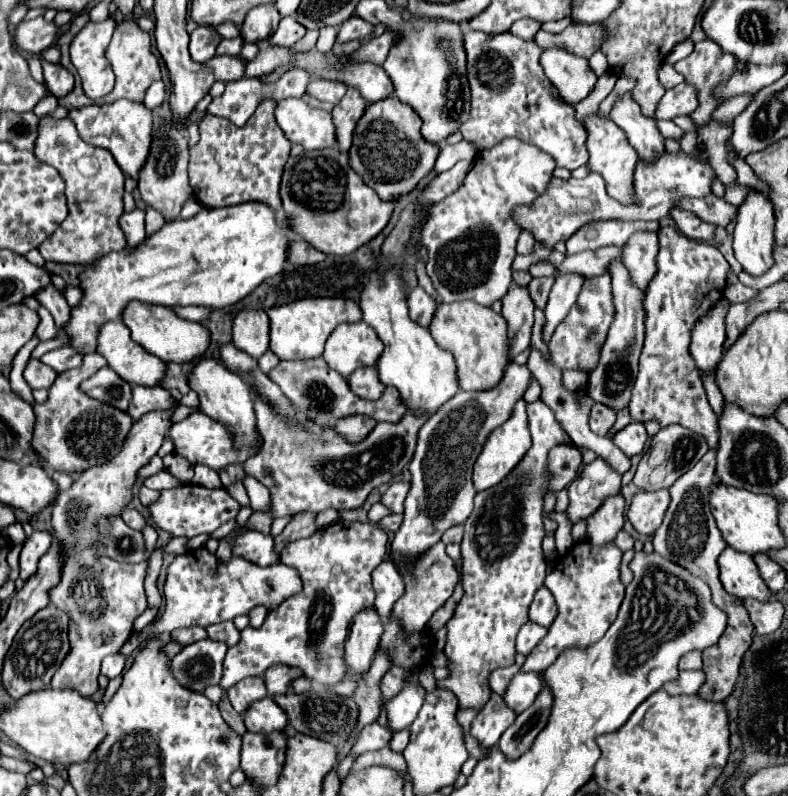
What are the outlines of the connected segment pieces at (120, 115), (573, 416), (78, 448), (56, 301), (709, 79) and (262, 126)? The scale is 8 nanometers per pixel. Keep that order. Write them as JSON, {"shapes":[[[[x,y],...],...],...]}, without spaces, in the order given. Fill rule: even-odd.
{"shapes":[[[[116,100],[114,104],[104,106],[92,104],[72,110],[70,118],[76,124],[78,134],[84,142],[110,150],[122,172],[138,178],[138,172],[144,166],[144,158],[148,156],[148,148],[152,142],[152,112],[144,104],[132,100]]],[[[530,346],[530,356],[528,356],[528,364],[526,364],[526,366],[530,368],[530,372],[532,372],[532,374],[538,378],[538,382],[542,384],[542,400],[556,412],[556,418],[560,420],[560,424],[564,424],[564,430],[570,434],[572,442],[574,442],[576,446],[592,448],[598,456],[604,456],[604,460],[608,460],[620,474],[624,474],[624,472],[630,468],[628,456],[626,456],[624,452],[620,452],[620,450],[614,446],[614,442],[612,442],[610,438],[600,438],[600,436],[596,436],[596,434],[590,430],[590,426],[588,426],[590,408],[592,408],[592,404],[594,404],[592,398],[590,398],[588,394],[582,394],[582,392],[570,392],[570,390],[566,390],[564,384],[562,384],[562,370],[556,368],[552,362],[548,362],[546,356],[544,356],[538,348],[534,348],[534,346]]],[[[98,352],[84,356],[82,366],[60,372],[56,382],[48,390],[48,400],[44,404],[34,406],[36,426],[34,426],[32,444],[40,454],[44,462],[44,470],[48,474],[52,474],[54,470],[84,472],[120,454],[122,444],[134,420],[130,418],[128,412],[122,412],[110,404],[100,404],[100,400],[84,396],[80,390],[80,384],[92,374],[96,374],[102,366],[106,366],[106,360]]],[[[52,284],[44,286],[42,290],[38,290],[38,292],[34,294],[34,298],[36,298],[44,308],[50,310],[50,314],[54,316],[58,328],[60,328],[60,324],[64,324],[64,320],[68,320],[68,308],[70,308],[70,306],[68,306],[64,294],[62,294],[60,290],[56,290]]],[[[702,40],[696,44],[694,52],[676,62],[674,68],[684,76],[684,80],[696,88],[698,92],[698,108],[692,112],[692,118],[698,124],[708,124],[712,110],[720,104],[718,100],[712,100],[712,88],[732,72],[732,64],[736,58],[732,54],[724,54],[724,50],[712,42],[712,40]]],[[[264,98],[256,112],[252,114],[250,122],[246,122],[242,128],[232,124],[230,120],[224,120],[220,116],[204,114],[200,122],[200,142],[196,148],[190,148],[190,186],[194,190],[194,198],[206,206],[206,208],[224,208],[224,206],[234,206],[234,204],[244,204],[244,202],[264,202],[270,206],[278,218],[282,218],[282,204],[278,196],[278,186],[280,186],[280,176],[282,168],[290,156],[290,142],[284,136],[284,132],[278,128],[276,118],[274,118],[274,108],[276,100],[274,98]]]]}

